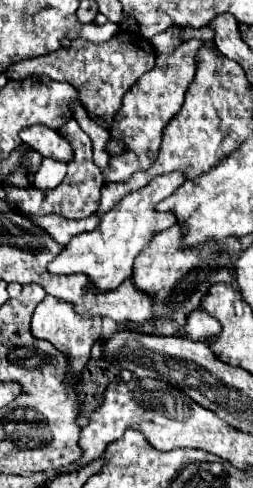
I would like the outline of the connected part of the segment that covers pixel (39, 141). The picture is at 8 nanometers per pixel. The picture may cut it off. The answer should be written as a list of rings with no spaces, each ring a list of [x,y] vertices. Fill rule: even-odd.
[[[31,125],[21,129],[19,133],[21,141],[29,147],[33,147],[37,153],[43,157],[53,157],[59,161],[69,161],[71,159],[71,145],[67,139],[59,135],[59,131],[47,127],[47,125]]]

